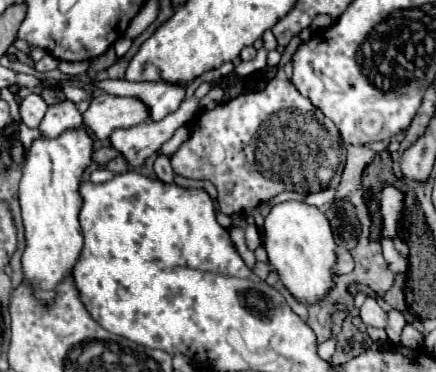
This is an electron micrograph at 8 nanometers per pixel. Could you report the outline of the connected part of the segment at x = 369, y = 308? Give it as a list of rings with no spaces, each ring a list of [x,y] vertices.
[[[366,298],[360,309],[364,309],[364,324],[366,326],[380,326],[386,328],[388,324],[388,314],[380,308],[380,304],[374,298]]]

